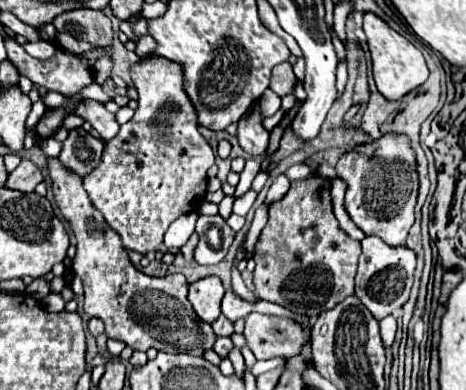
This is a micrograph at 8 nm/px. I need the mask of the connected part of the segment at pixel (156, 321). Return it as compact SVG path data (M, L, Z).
M50 158L48 166L50 176L54 178L52 188L56 204L70 222L78 242L72 268L84 282L84 312L104 322L108 338L122 340L132 350L146 352L154 346L162 352L190 352L192 356L204 356L206 350L214 348L216 334L212 332L212 326L196 316L186 298L186 278L182 274L154 278L136 270L126 254L126 248L122 246L120 236L108 228L104 216L90 202L86 190L82 188L82 180L66 170L58 158Z

